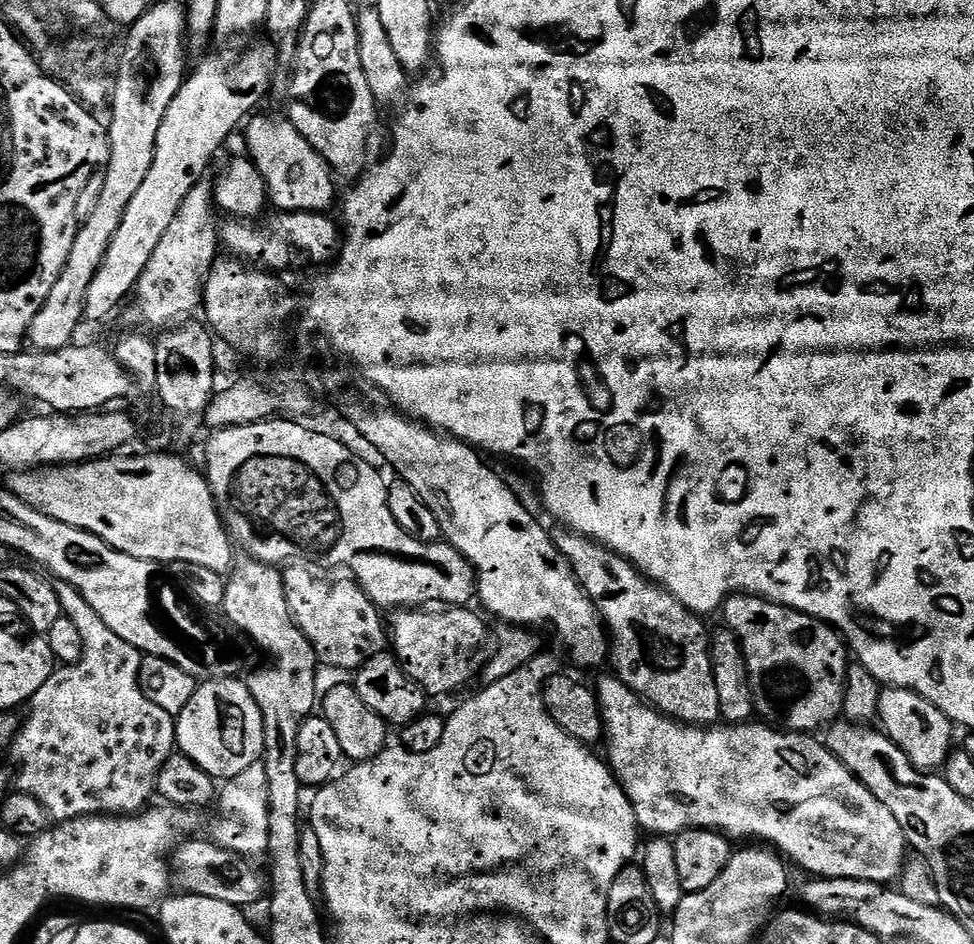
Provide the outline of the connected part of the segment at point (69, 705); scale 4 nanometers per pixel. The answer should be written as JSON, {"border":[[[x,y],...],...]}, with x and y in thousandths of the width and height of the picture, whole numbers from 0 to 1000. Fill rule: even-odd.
{"border":[[[54,613],[52,615],[53,623],[55,625],[55,629],[60,631],[60,637],[63,639],[63,646],[65,648],[65,654],[71,656],[72,659],[76,659],[77,665],[80,666],[81,671],[84,674],[84,684],[86,688],[84,689],[83,697],[79,700],[78,703],[71,703],[69,706],[59,707],[57,711],[53,713],[51,718],[47,718],[47,722],[43,727],[43,731],[39,731],[39,735],[35,735],[31,743],[31,749],[28,751],[29,760],[26,757],[23,763],[23,770],[20,775],[16,778],[16,783],[12,786],[12,791],[10,793],[10,802],[12,801],[12,805],[16,808],[16,822],[14,818],[14,835],[17,839],[25,839],[31,845],[35,845],[37,849],[44,854],[45,857],[49,859],[50,865],[54,870],[57,871],[67,871],[74,869],[82,869],[85,864],[138,864],[141,863],[149,857],[153,855],[152,852],[158,844],[161,842],[160,838],[160,829],[162,828],[162,820],[166,816],[166,811],[170,806],[175,804],[175,802],[179,799],[179,793],[181,792],[181,760],[176,758],[175,756],[170,756],[170,752],[165,752],[163,748],[158,748],[158,744],[154,744],[154,739],[150,739],[150,735],[146,735],[146,727],[144,726],[144,701],[146,698],[146,693],[139,686],[138,684],[133,684],[133,680],[129,680],[129,676],[121,676],[121,672],[117,672],[117,667],[113,667],[113,663],[109,663],[109,659],[105,659],[105,655],[101,655],[100,648],[97,647],[97,642],[92,642],[92,638],[88,638],[88,633],[85,629],[82,628],[80,624],[72,617],[68,617],[67,614]]]}

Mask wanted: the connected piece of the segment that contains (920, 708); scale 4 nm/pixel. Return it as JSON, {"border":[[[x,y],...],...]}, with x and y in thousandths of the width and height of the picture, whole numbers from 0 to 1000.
{"border":[[[909,728],[901,739],[899,757],[902,770],[908,779],[913,780],[930,803],[934,803],[937,814],[946,816],[965,816],[973,805],[973,798],[978,796],[977,774],[979,768],[963,748],[959,748],[941,733],[932,729]]]}

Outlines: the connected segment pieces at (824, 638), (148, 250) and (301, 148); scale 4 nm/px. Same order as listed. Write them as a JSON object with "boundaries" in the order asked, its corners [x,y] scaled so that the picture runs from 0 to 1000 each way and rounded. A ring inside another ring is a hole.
{"boundaries":[[[[763,629],[744,636],[739,653],[743,655],[744,664],[759,676],[768,710],[773,753],[779,762],[806,774],[822,778],[837,775],[840,771],[847,772],[861,762],[873,693],[868,679],[857,666],[821,647],[791,639],[779,631]]],[[[278,46],[263,47],[260,51],[253,52],[235,72],[228,60],[213,59],[208,60],[210,64],[202,72],[200,69],[196,73],[179,108],[175,108],[175,117],[170,117],[166,133],[162,133],[162,150],[158,155],[158,172],[154,176],[154,184],[150,184],[146,198],[138,204],[133,218],[129,218],[129,227],[125,227],[125,239],[121,239],[121,248],[117,248],[101,290],[97,290],[97,299],[92,299],[90,315],[86,317],[86,333],[91,340],[109,338],[130,314],[132,317],[137,313],[140,301],[146,294],[146,286],[150,286],[150,278],[154,278],[166,248],[170,248],[175,235],[179,235],[179,227],[183,227],[191,206],[195,206],[195,201],[199,201],[199,197],[213,188],[209,185],[213,184],[222,160],[233,150],[234,143],[246,130],[247,135],[266,115],[263,113],[274,104],[275,96],[279,93],[285,55]]],[[[263,121],[254,128],[255,161],[263,179],[275,198],[275,210],[280,221],[289,225],[332,225],[345,212],[345,195],[341,177],[331,167],[299,127],[287,123]],[[345,194],[345,195],[344,195]]]]}

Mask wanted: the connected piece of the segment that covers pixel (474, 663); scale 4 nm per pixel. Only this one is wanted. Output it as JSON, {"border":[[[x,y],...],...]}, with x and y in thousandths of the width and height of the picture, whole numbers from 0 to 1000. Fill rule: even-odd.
{"border":[[[465,643],[456,646],[451,653],[446,646],[411,646],[397,662],[396,669],[400,675],[400,686],[407,700],[415,707],[415,712],[427,725],[435,730],[440,738],[460,737],[471,729],[476,729],[485,719],[492,717],[503,698],[503,678],[497,657],[484,643]]]}

